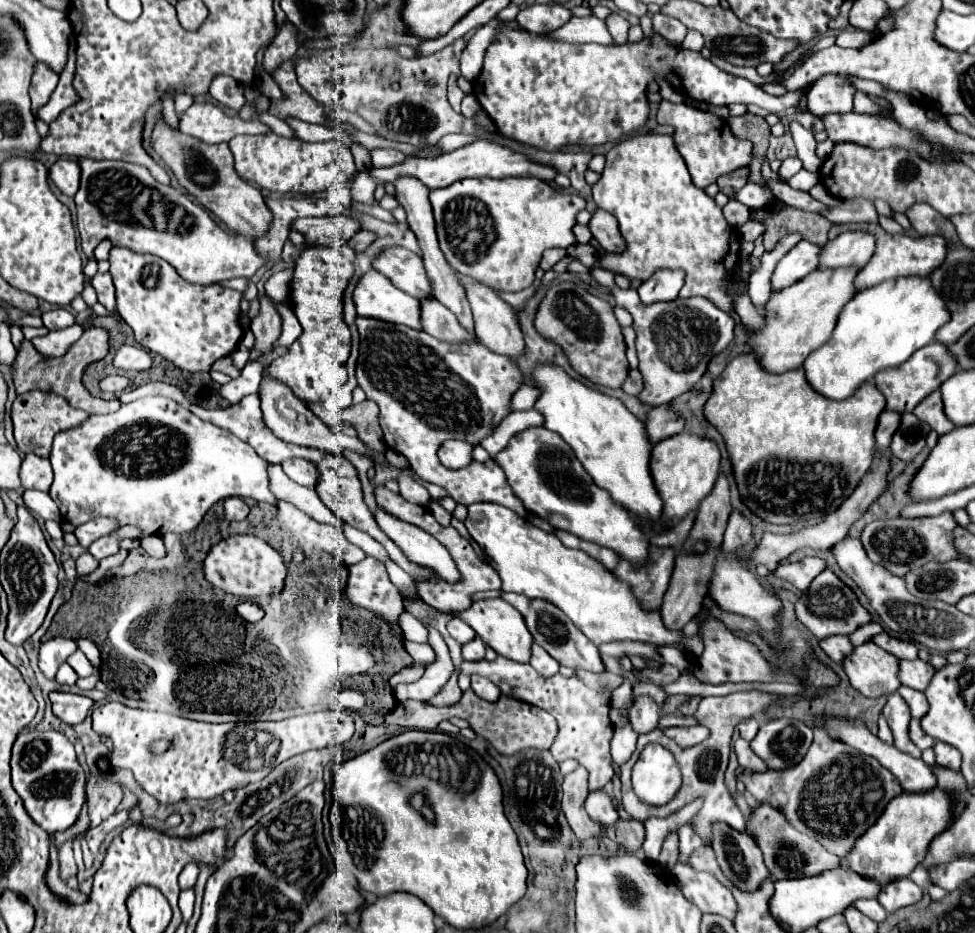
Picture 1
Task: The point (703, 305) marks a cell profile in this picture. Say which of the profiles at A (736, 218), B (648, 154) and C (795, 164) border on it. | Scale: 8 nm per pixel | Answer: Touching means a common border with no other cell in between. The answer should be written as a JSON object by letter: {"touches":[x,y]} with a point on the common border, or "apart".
{"A":"apart","B":{"touches":[709,300]},"C":"apart"}

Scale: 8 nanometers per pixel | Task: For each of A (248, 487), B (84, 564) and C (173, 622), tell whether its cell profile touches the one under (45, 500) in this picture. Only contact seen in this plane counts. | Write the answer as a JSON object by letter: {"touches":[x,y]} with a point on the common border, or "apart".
{"A":{"touches":[55,504]},"B":"apart","C":"apart"}

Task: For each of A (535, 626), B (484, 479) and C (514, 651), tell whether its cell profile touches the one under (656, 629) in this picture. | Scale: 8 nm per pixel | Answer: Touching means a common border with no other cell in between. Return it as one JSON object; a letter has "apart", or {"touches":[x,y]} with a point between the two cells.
{"A":{"touches":[560,609]},"B":{"touches":[501,505]},"C":{"touches":[489,598]}}

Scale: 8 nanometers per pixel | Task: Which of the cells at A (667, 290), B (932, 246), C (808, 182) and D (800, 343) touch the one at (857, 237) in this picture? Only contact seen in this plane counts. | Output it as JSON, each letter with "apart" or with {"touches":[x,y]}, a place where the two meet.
{"A":"apart","B":{"touches":[862,229]},"C":"apart","D":{"touches":[841,266]}}

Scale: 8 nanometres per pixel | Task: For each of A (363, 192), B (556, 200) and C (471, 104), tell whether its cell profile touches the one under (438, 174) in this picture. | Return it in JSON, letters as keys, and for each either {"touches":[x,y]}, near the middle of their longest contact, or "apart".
{"A":{"touches":[373,176]},"B":{"touches":[498,178]},"C":"apart"}

